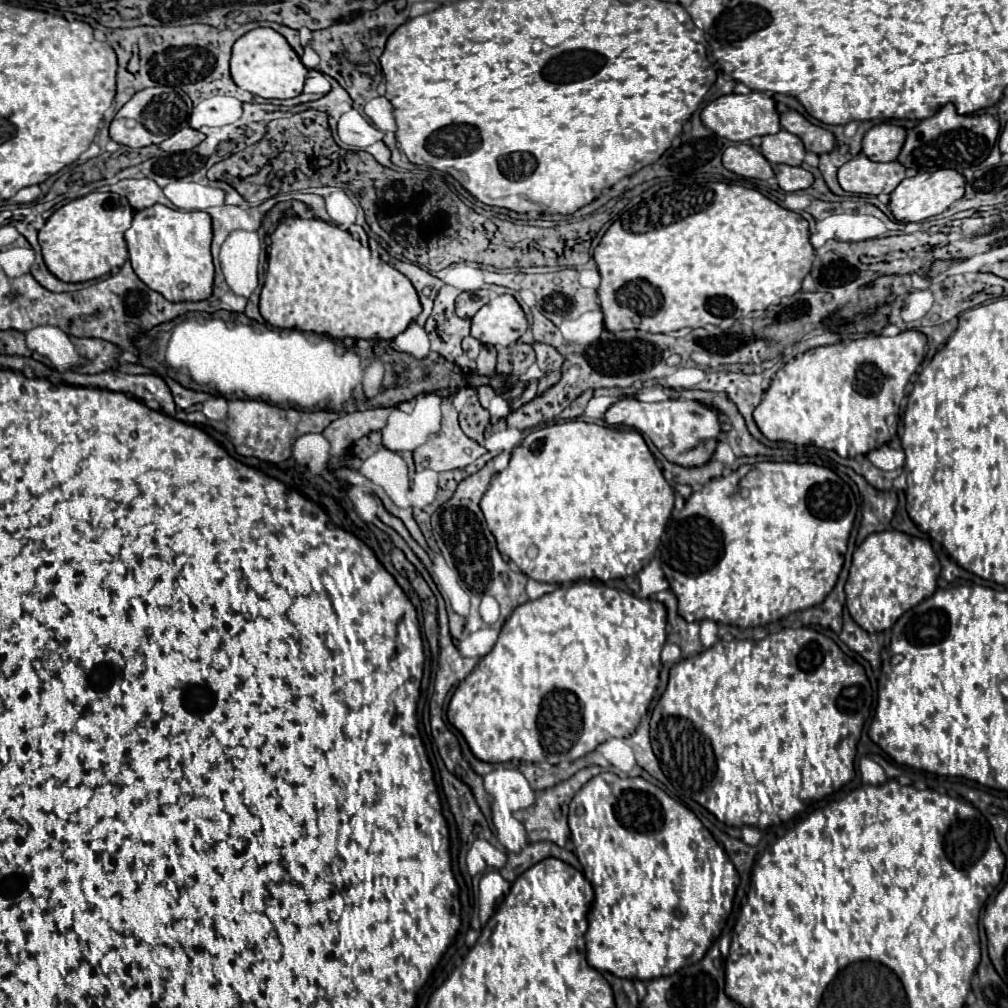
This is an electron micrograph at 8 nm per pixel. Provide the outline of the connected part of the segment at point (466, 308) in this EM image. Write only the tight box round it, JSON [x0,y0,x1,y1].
[457,290,491,318]

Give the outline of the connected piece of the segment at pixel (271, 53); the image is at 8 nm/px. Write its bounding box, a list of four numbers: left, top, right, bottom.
[231,28,307,100]

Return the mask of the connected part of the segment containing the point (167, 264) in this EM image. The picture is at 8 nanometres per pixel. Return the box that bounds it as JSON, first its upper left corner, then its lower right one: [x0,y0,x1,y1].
[125,204,215,302]

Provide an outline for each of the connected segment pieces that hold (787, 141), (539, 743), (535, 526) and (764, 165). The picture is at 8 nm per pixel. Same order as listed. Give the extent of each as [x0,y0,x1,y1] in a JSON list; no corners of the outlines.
[[761,130,805,166],[447,582,667,764],[479,420,675,584],[723,144,773,180]]

